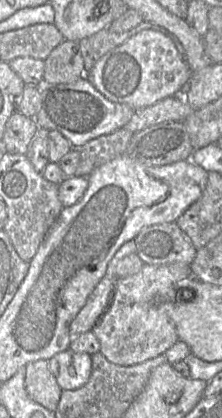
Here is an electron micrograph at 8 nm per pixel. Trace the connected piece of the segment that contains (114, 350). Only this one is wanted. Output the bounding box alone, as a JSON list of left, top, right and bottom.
[92,263,192,366]

